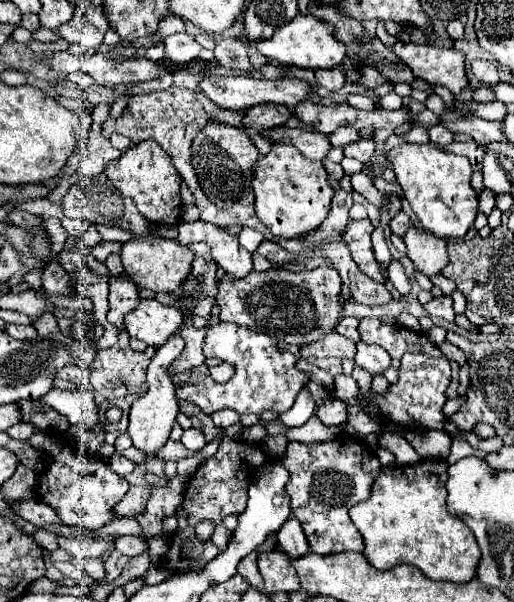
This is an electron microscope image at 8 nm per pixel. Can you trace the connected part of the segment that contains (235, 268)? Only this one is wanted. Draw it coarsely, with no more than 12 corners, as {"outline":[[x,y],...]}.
{"outline":[[213,223],[177,225],[177,241],[203,241],[231,277],[245,277],[253,257],[235,235]]}

